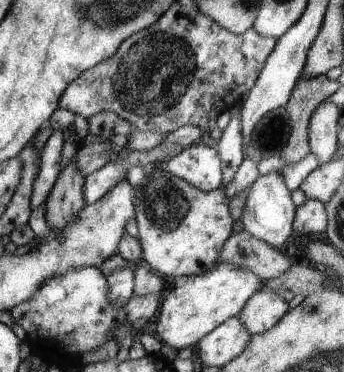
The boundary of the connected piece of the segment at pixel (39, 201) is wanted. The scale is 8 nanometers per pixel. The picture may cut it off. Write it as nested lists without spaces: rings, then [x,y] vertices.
[[[53,130],[50,139],[44,144],[39,153],[39,170],[33,185],[31,200],[29,203],[31,210],[37,210],[47,200],[54,182],[58,179],[61,169],[60,154],[64,154],[62,149],[62,131]]]

